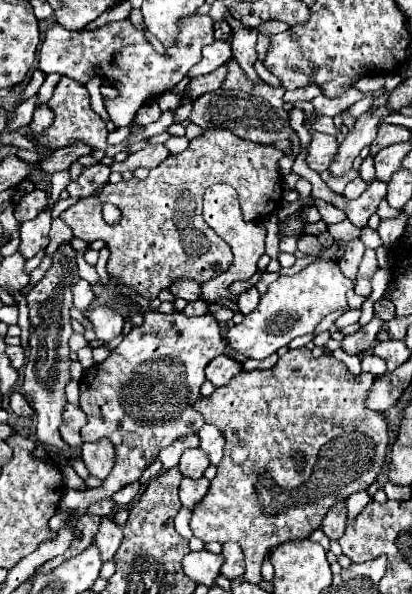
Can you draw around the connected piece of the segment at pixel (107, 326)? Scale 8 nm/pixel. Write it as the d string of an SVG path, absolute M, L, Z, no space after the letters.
M98 306L98 308L94 308L88 318L92 320L94 330L96 330L96 336L98 336L98 340L102 340L102 342L110 342L112 338L116 338L116 336L122 334L124 316L120 316L118 312L114 312L114 310L108 308L108 306Z

